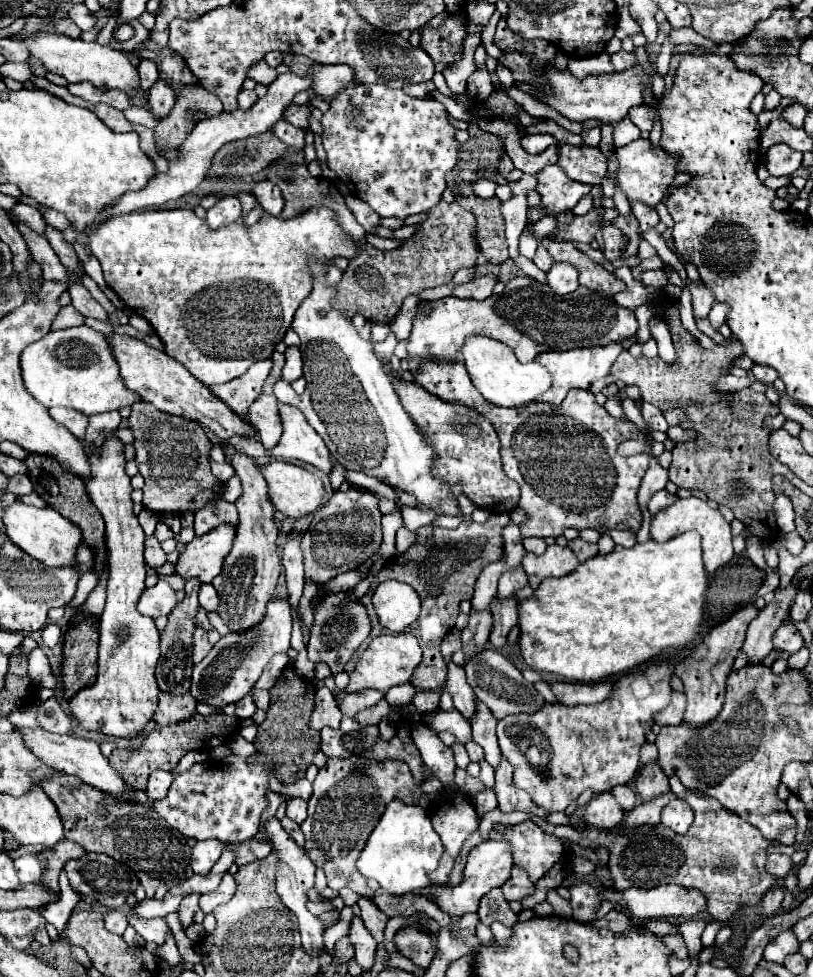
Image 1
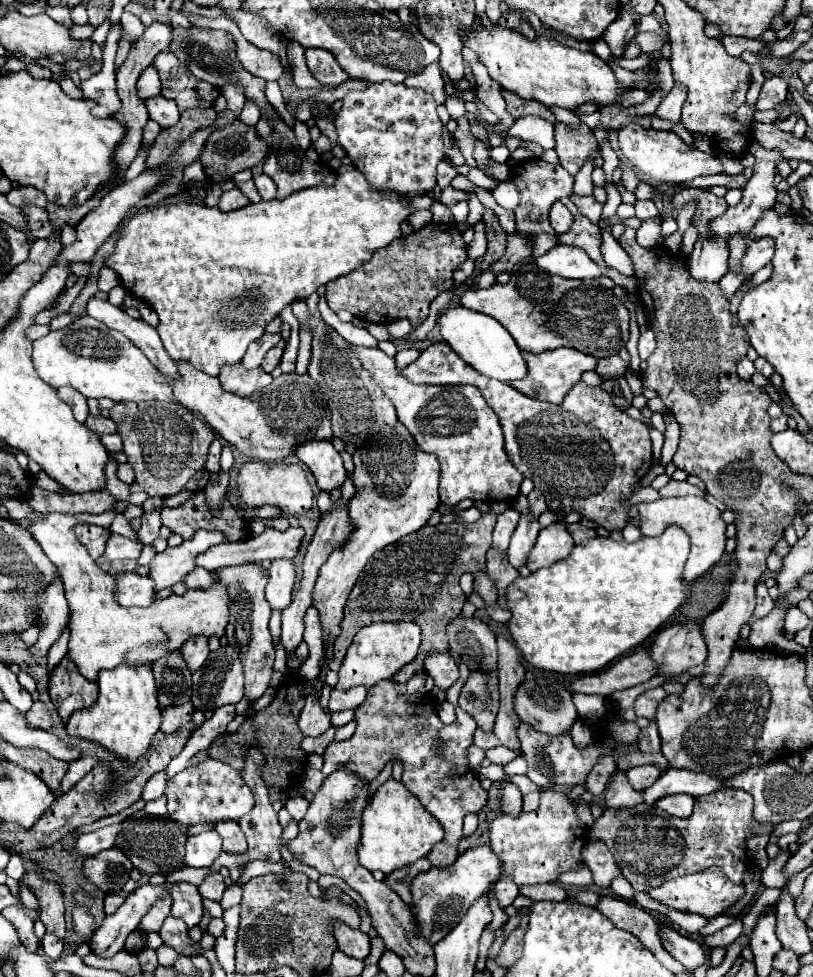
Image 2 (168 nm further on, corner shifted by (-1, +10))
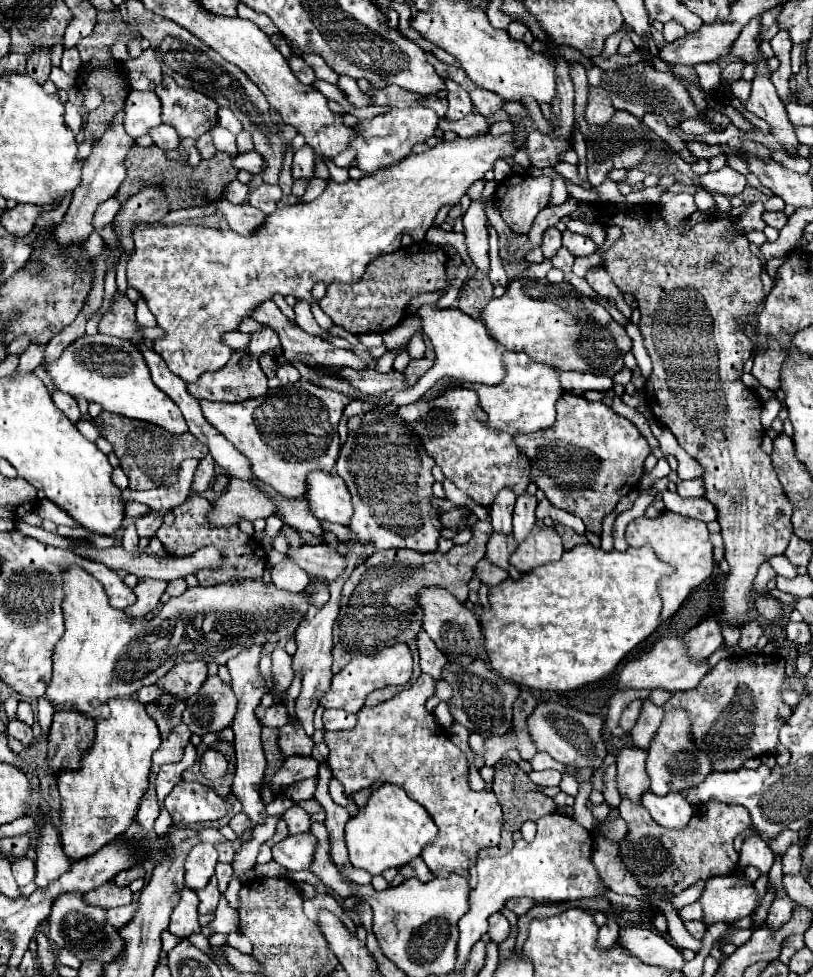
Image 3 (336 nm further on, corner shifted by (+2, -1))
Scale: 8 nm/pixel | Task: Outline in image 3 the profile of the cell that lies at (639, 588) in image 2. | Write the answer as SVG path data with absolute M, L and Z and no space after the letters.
M585 543L565 551L559 561L533 569L519 581L513 581L511 577L505 579L491 591L489 609L483 609L481 615L485 651L491 667L501 673L503 679L529 689L571 691L607 677L631 649L659 627L661 597L657 585L671 573L673 567L661 561L651 547L629 547L623 553L607 553L601 547Z

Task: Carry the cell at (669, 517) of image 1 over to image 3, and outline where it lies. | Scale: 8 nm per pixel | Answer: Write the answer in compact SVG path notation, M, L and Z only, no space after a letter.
M665 511L663 515L649 519L649 517L637 517L635 521L631 521L627 525L627 533L625 533L627 543L633 548L649 546L655 549L655 553L659 555L661 561L671 563L675 567L675 573L661 579L661 587L659 587L659 595L663 599L663 619L671 617L681 603L685 601L685 597L691 593L691 589L695 589L697 585L701 585L715 567L713 561L713 545L709 541L709 531L707 525L699 519L691 519L691 517L681 517L677 513Z

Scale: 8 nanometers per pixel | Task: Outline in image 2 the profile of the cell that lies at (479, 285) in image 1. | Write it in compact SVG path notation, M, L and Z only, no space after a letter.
M518 232L514 234L508 234L508 246L506 246L506 252L504 256L492 264L492 272L494 274L500 274L500 272L510 272L510 268L516 264L516 262L522 262L526 258L532 256L532 242L530 238L524 238L520 236Z

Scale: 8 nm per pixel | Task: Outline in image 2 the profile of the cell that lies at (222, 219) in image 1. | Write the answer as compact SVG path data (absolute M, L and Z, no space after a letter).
M232 188L232 190L228 190L228 192L222 194L218 208L220 208L222 212L232 212L232 210L244 208L244 206L248 206L248 204L250 204L250 200L248 200L238 188Z

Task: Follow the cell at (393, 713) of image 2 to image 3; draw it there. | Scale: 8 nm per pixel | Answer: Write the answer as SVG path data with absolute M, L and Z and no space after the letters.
M421 675L393 699L377 707L361 707L357 713L359 721L353 729L325 733L329 747L327 761L333 777L345 787L349 801L353 801L353 793L375 781L403 787L409 797L427 809L439 827L435 843L427 845L421 853L425 865L435 877L447 877L451 873L467 875L469 861L477 859L477 851L497 845L503 817L493 791L473 791L469 787L465 753L447 739L447 731L437 727L433 713L425 709L425 701L433 691L435 681L429 675Z

